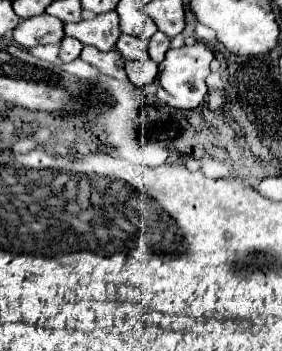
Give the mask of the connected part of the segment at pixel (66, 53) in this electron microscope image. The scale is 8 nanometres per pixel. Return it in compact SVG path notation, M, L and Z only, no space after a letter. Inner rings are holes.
M64 38L62 40L62 44L60 44L60 60L62 62L72 62L72 60L76 60L78 56L80 56L80 52L82 52L82 44L80 42L76 42L76 38Z

